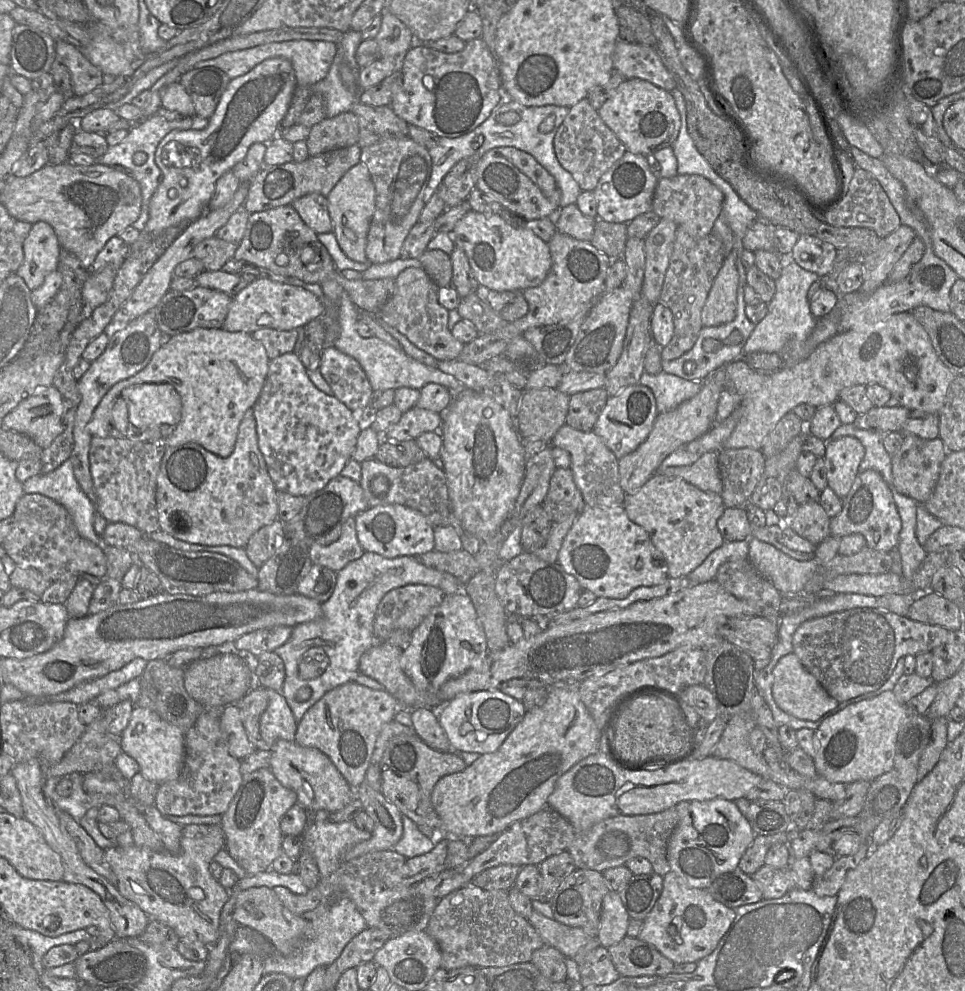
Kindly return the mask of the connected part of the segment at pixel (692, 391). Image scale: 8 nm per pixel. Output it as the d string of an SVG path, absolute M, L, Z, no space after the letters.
M661 371L657 375L644 372L638 384L652 391L658 414L661 414L675 409L682 402L697 395L701 390L702 382L687 381Z

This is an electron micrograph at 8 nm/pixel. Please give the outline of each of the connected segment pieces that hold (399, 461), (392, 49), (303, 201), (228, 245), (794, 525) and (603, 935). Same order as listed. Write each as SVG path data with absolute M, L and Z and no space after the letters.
M416 439L383 440L375 454L375 458L389 466L405 467L421 461L426 455L417 444Z
M385 10L382 13L382 24L375 40L382 57L403 58L411 48L411 30L395 15Z
M311 193L296 199L291 206L298 212L304 223L317 234L333 231L327 197Z
M213 236L199 243L191 251L191 257L201 260L206 271L217 271L233 259L237 247L236 243Z
M813 502L800 505L788 524L799 536L819 545L831 536L830 522L821 504Z
M610 890L603 898L597 940L608 948L621 941L627 933L629 915L617 893Z

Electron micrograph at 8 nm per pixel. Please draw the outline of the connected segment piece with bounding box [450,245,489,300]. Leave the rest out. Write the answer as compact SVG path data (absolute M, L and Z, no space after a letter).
M455 246L450 255L453 267L452 287L456 289L461 298L476 293L481 299L486 300L485 286L479 284L474 277L468 257L464 250Z

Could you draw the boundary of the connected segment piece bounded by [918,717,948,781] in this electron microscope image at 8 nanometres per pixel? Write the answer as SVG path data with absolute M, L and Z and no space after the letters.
M948 718L932 719L931 736L925 747L918 766L918 780L923 779L937 764L942 752L946 748Z

